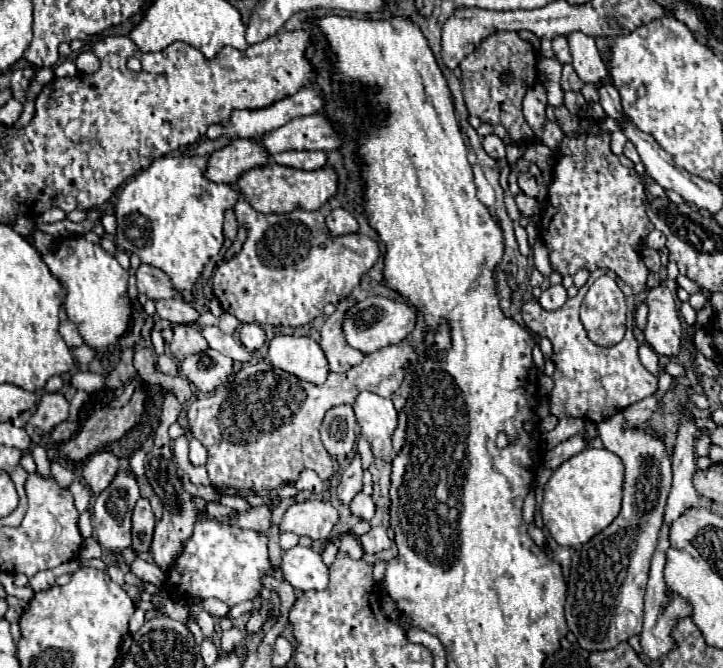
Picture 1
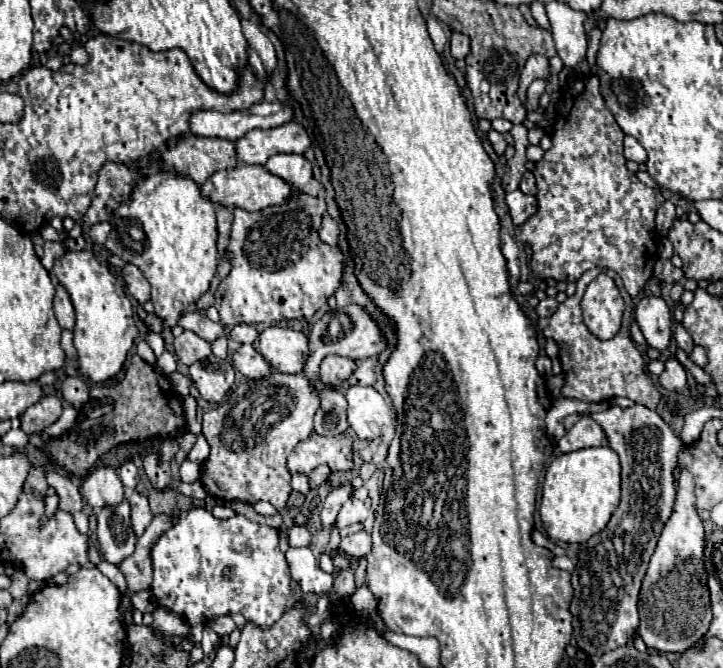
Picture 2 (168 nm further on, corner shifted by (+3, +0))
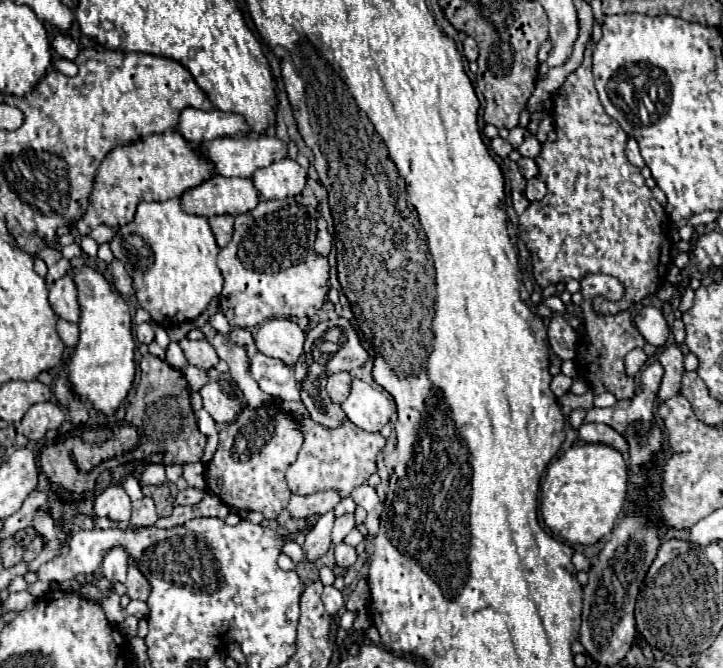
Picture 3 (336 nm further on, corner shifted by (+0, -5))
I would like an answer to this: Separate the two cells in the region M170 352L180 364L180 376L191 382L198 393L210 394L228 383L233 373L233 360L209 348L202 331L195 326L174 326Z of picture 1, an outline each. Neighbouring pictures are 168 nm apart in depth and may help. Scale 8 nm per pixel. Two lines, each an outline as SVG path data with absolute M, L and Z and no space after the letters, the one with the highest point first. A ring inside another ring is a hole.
M174 326L174 335L170 343L170 352L178 362L190 355L203 353L209 349L209 345L202 331L195 326Z
M209 348L180 361L180 376L187 378L198 393L210 394L228 383L233 363L232 359Z

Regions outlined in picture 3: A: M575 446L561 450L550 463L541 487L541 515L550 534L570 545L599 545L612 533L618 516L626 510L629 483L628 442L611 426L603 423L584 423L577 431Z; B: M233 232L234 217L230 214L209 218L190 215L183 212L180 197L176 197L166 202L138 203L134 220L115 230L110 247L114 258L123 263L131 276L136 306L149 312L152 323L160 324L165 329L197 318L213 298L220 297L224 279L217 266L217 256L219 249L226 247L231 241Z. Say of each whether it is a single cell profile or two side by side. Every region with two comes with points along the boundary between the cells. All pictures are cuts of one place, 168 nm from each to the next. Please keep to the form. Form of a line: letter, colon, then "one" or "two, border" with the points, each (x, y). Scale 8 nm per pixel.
A: two, border (575, 441), (606, 443), (614, 447), (627, 460)
B: two, border (208, 218), (208, 226), (219, 248)

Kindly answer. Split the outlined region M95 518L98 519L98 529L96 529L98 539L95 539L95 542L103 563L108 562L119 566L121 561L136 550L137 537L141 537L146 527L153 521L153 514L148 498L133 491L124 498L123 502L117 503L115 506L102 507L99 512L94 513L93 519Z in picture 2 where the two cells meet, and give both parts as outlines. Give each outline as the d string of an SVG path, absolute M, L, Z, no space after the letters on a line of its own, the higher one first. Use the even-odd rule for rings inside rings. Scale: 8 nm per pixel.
M133 491L126 498L131 507L132 529L136 537L141 537L146 527L153 521L149 500L146 496L137 493L137 491Z
M127 498L115 506L102 507L94 513L93 519L98 519L98 529L95 539L97 550L108 562L119 566L121 561L132 555L136 550L137 537L131 524L131 507Z

